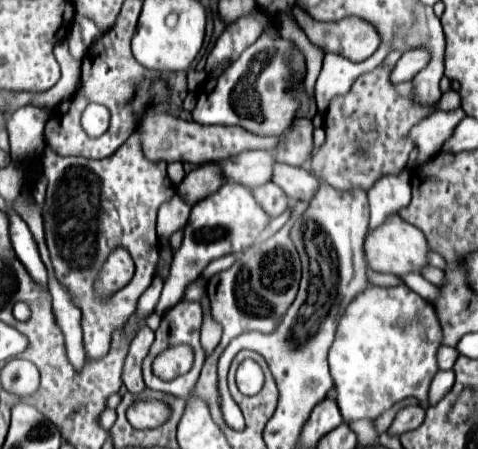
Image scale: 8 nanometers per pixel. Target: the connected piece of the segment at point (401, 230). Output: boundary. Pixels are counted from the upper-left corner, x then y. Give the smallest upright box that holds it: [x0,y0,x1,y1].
[365,215,429,275]

